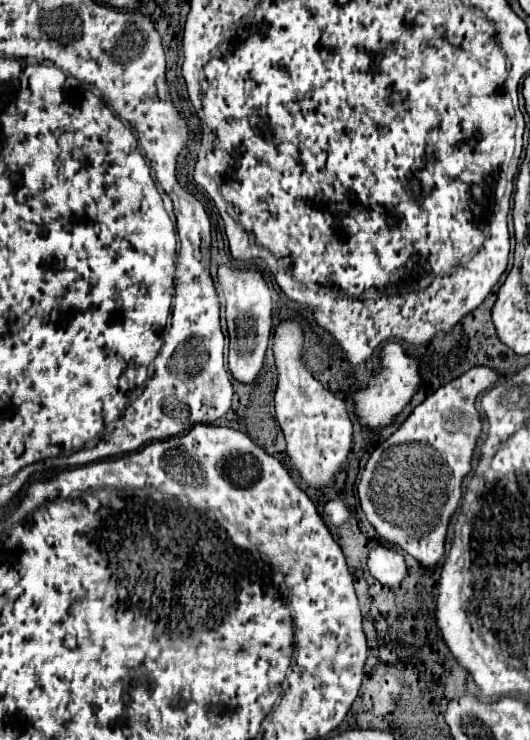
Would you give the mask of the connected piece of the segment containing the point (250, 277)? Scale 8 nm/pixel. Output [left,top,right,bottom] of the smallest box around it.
[217,264,271,384]

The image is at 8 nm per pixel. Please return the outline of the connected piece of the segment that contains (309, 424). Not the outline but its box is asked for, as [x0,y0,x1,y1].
[273,320,353,486]

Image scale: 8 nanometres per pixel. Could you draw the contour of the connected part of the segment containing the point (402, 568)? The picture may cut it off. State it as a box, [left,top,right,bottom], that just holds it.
[369,544,407,586]

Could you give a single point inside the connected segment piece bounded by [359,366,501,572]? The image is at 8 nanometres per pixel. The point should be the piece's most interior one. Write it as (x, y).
(411, 487)

